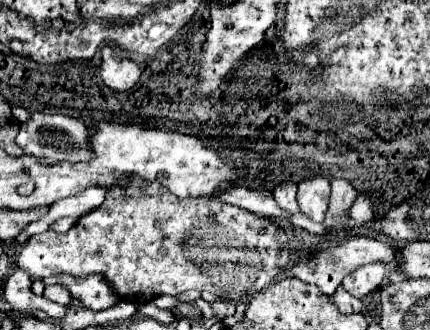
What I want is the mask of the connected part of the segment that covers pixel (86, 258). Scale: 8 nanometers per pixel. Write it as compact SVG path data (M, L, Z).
M136 176L128 178L128 187L126 187L126 189L120 189L120 187L108 189L108 191L106 191L104 203L102 203L98 209L94 209L94 211L86 213L84 217L80 217L80 219L74 223L74 227L72 227L70 231L66 231L66 233L56 233L56 231L50 229L50 231L46 231L46 233L32 235L32 237L28 239L28 243L22 247L22 253L20 253L20 257L18 257L18 265L20 265L22 269L26 269L26 271L30 273L32 279L44 279L44 277L54 275L54 273L58 273L58 271L70 273L70 275L74 275L74 277L86 277L86 275L90 275L90 273L100 273L104 279L110 281L110 285L112 285L114 291L120 295L120 299L130 301L130 303L150 301L150 299L154 299L154 297L158 297L158 295L180 295L180 293L184 293L184 291L188 291L188 289L210 291L210 293L218 295L218 297L224 299L224 301L244 301L244 303L248 303L248 301L256 295L256 291L260 291L260 289L264 289L264 287L268 287L268 285L272 283L272 279L274 279L274 275L278 273L278 269L286 267L286 263L288 263L288 251L290 251L290 247L288 247L288 239L286 239L284 229L278 227L278 225L274 225L274 223L272 223L270 219L266 219L266 217L258 217L258 215L254 215L254 213L248 211L248 209L222 203L220 199L210 199L210 197L208 197L208 199L202 199L202 197L200 197L200 199L178 199L178 197L163 188L159 183L150 183Z

